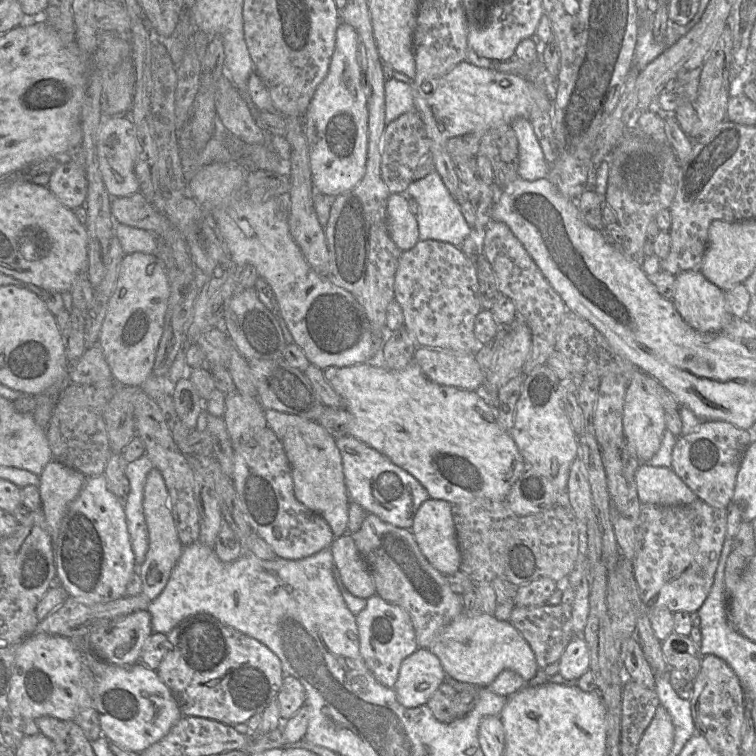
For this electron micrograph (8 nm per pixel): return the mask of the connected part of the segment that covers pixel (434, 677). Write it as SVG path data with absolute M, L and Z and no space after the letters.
M418 648L402 661L393 689L402 706L416 708L425 705L445 679L439 658L428 648Z

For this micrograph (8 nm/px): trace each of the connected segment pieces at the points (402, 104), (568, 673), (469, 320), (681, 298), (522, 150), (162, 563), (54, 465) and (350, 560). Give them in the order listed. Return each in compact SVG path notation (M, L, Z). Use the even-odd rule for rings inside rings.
M397 71L394 78L385 80L386 126L402 114L415 110L413 80Z
M582 635L573 636L558 663L558 673L567 680L578 680L590 669L590 652Z
M419 240L412 249L402 251L395 274L394 300L402 309L404 327L418 346L475 355L483 345L474 334L475 318L482 310L476 267L459 247Z
M700 271L676 275L673 303L682 319L701 333L720 331L734 318L728 311L725 292Z
M519 117L511 125L518 139L519 178L527 181L547 178L549 165L531 122L527 118Z
M153 468L147 475L143 496L143 511L148 528L149 548L145 561L138 567L142 581L142 594L151 602L155 600L166 587L173 568L183 551L175 522L172 516L168 490L160 471Z
M55 460L40 475L42 511L52 543L57 539L61 520L72 501L81 492L87 477Z
M351 534L334 539L330 549L345 588L353 596L365 600L376 595L373 577Z

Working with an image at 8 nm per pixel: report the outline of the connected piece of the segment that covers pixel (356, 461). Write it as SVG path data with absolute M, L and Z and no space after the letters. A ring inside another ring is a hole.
M354 436L337 438L336 445L342 457L350 502L358 503L367 514L374 514L386 523L411 529L420 505L430 498L423 485L410 473Z

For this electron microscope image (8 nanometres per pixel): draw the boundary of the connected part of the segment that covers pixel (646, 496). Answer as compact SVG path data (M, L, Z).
M641 463L634 479L642 504L675 506L689 504L698 499L671 467Z

